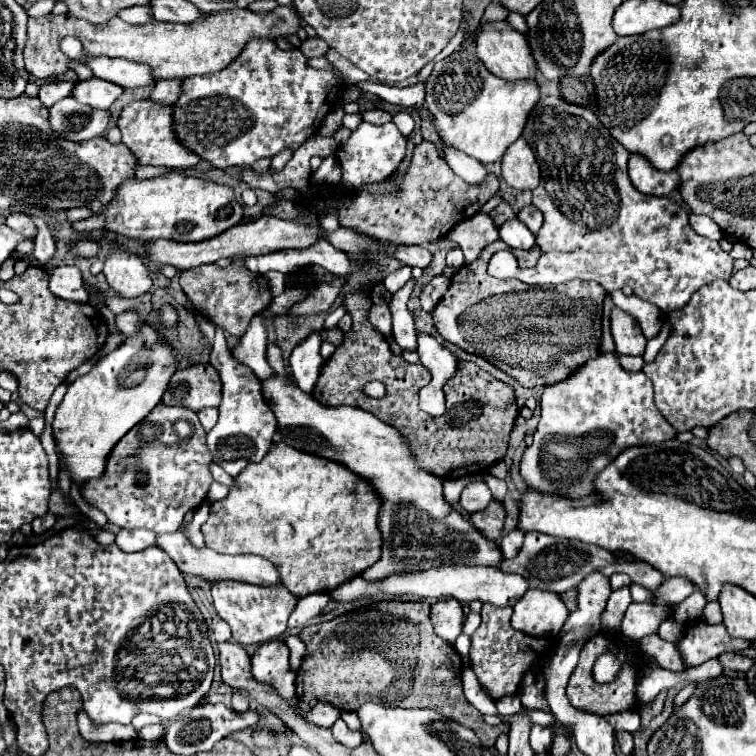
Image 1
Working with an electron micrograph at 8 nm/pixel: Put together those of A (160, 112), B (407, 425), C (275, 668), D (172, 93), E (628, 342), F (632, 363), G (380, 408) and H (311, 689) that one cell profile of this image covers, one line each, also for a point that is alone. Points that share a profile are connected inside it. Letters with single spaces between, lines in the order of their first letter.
A
B G
C
D
E
F
H

